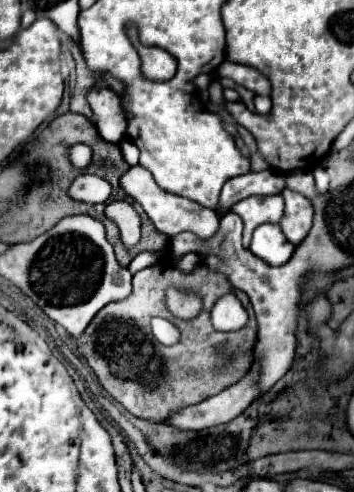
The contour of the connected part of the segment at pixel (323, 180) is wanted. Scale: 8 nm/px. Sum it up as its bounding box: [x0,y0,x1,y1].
[313,167,329,193]

